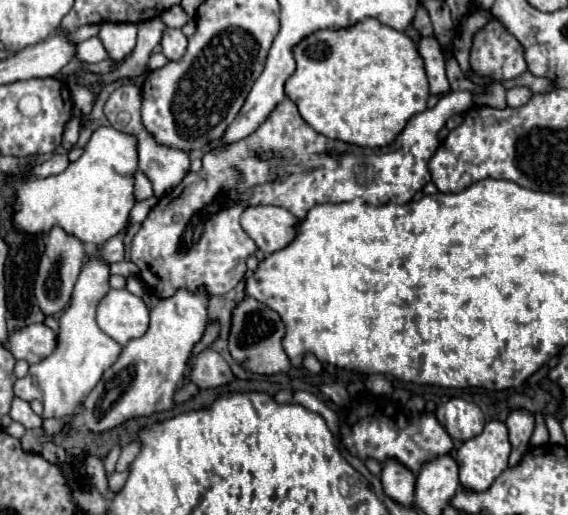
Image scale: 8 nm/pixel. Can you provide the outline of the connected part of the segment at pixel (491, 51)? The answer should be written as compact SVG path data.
M491 17L489 23L473 35L469 63L479 77L493 77L497 81L513 79L527 71L523 47L497 17Z

